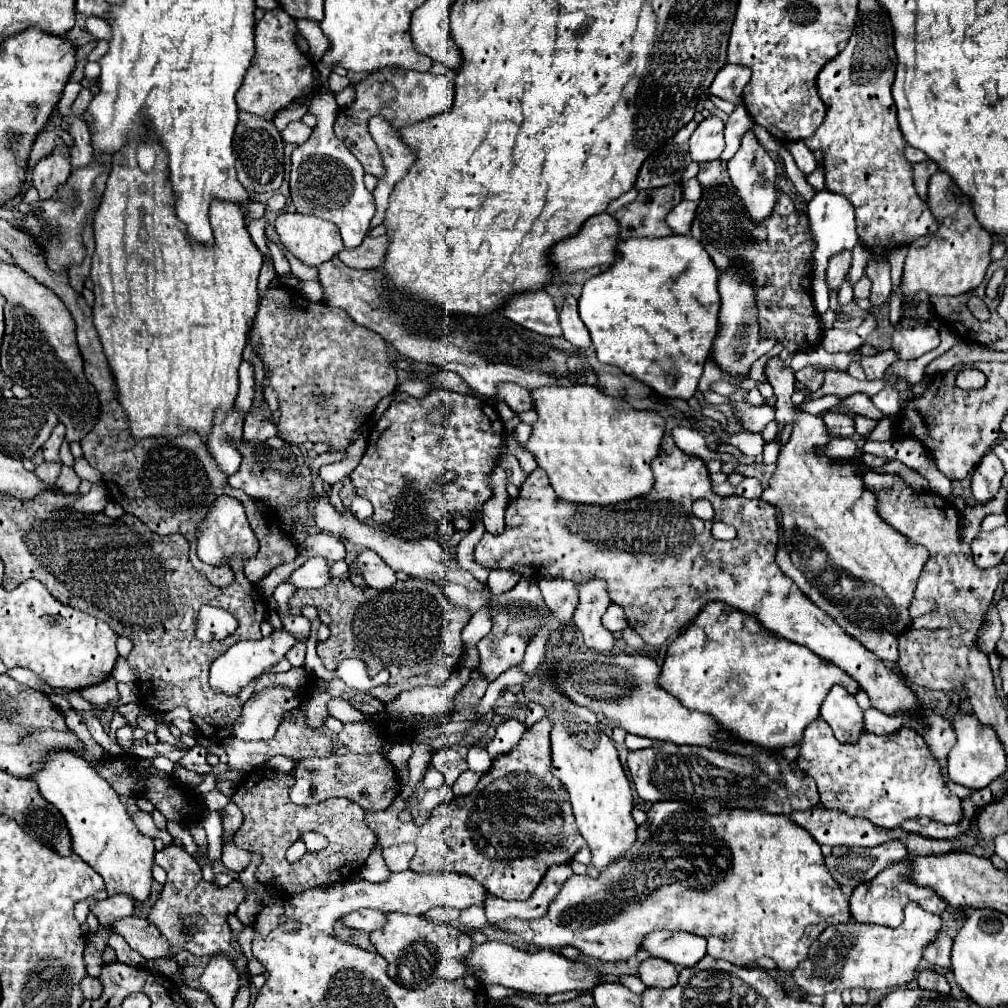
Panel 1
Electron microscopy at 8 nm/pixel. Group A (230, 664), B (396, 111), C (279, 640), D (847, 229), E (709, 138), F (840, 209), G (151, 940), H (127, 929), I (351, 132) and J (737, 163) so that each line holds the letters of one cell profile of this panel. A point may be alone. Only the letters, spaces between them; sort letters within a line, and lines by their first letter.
A C
B I
D F
E
G H
J

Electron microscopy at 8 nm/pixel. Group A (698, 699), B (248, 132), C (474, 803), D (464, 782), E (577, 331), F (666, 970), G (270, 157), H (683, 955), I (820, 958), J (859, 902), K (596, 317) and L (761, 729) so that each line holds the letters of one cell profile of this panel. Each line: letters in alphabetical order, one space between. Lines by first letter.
A L
B G
C
D
E
F
H
I
J
K

